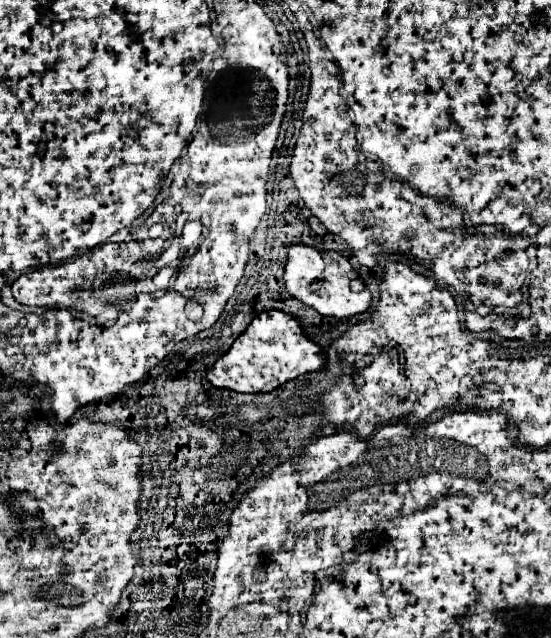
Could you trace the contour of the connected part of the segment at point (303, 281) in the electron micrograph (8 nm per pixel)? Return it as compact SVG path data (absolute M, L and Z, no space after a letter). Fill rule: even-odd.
M291 246L285 266L285 284L287 292L293 298L311 306L321 316L343 320L363 314L371 306L371 292L363 292L363 282L359 282L359 274L339 252L323 252L309 246Z

